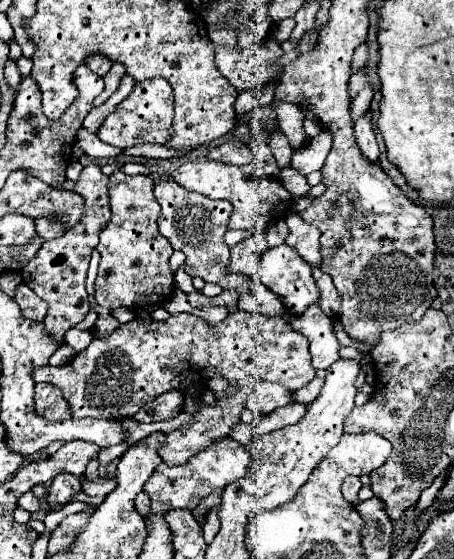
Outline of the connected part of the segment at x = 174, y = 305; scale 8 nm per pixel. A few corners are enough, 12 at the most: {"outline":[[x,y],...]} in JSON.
{"outline":[[176,290],[164,308],[170,314],[188,312],[194,308],[188,304],[186,294]]}

